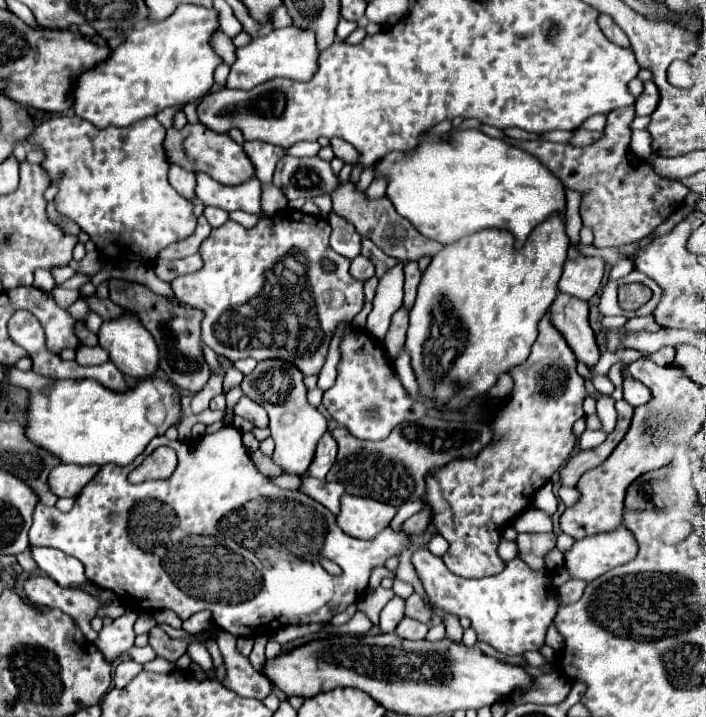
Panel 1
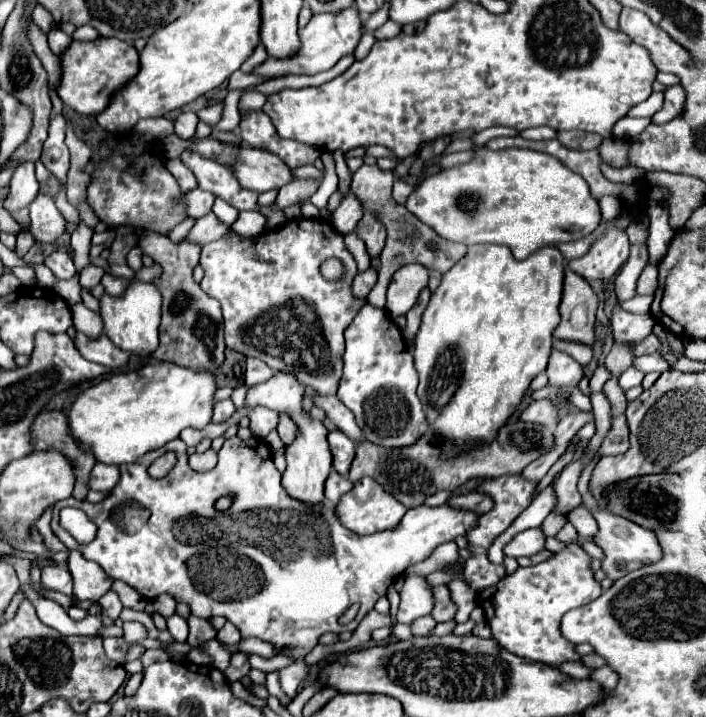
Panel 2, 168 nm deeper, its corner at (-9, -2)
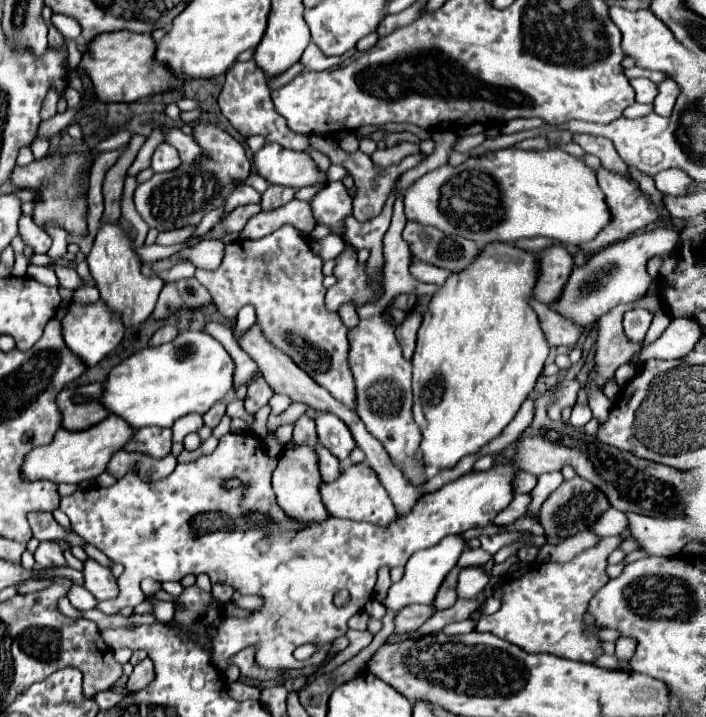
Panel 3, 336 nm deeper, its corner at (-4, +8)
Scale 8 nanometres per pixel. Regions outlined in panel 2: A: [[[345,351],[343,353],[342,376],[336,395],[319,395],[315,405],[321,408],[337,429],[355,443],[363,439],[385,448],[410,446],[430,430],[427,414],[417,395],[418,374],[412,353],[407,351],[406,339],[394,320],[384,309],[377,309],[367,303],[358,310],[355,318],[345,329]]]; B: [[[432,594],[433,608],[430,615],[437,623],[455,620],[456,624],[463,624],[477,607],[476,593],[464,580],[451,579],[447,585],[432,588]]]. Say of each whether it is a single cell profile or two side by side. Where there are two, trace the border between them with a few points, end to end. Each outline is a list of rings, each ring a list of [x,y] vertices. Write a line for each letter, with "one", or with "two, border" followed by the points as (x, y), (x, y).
A: two, border (336, 395), (352, 413), (355, 423), (360, 428), (364, 438)
B: two, border (446, 585), (449, 598), (455, 606), (454, 619)

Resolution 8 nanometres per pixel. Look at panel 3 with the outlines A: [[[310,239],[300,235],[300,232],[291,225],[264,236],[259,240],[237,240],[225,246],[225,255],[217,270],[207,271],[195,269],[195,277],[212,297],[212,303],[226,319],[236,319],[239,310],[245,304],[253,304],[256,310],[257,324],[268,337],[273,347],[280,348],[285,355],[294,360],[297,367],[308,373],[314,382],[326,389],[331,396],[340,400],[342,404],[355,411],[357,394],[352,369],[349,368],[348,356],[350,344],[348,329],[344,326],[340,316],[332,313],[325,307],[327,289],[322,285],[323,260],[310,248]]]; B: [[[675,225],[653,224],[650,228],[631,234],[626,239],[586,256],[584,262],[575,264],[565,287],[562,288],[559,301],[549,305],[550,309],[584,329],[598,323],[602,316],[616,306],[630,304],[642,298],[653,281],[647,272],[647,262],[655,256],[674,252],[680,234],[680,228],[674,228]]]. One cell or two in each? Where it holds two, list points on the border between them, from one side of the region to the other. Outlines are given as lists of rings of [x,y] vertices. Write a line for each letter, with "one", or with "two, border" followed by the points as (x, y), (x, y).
A: one
B: one

